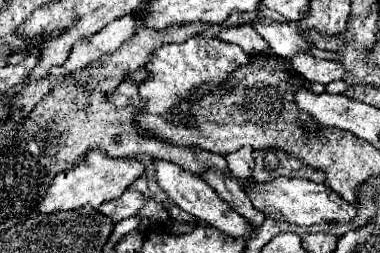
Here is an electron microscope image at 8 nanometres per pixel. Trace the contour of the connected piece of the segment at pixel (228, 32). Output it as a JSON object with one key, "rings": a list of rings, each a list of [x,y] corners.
{"rings":[[[236,25],[236,27],[230,27],[230,29],[222,29],[216,37],[218,37],[220,41],[224,41],[224,43],[236,43],[236,45],[242,47],[248,55],[250,55],[252,51],[258,51],[258,49],[268,47],[268,43],[266,43],[258,33],[254,33],[252,25]]]}

